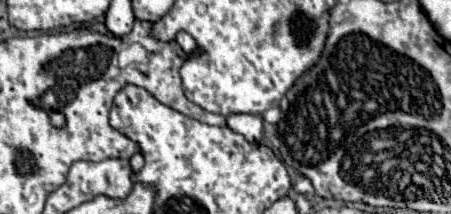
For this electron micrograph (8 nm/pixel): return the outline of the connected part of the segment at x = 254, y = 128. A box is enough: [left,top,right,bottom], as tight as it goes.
[226,114,262,142]

